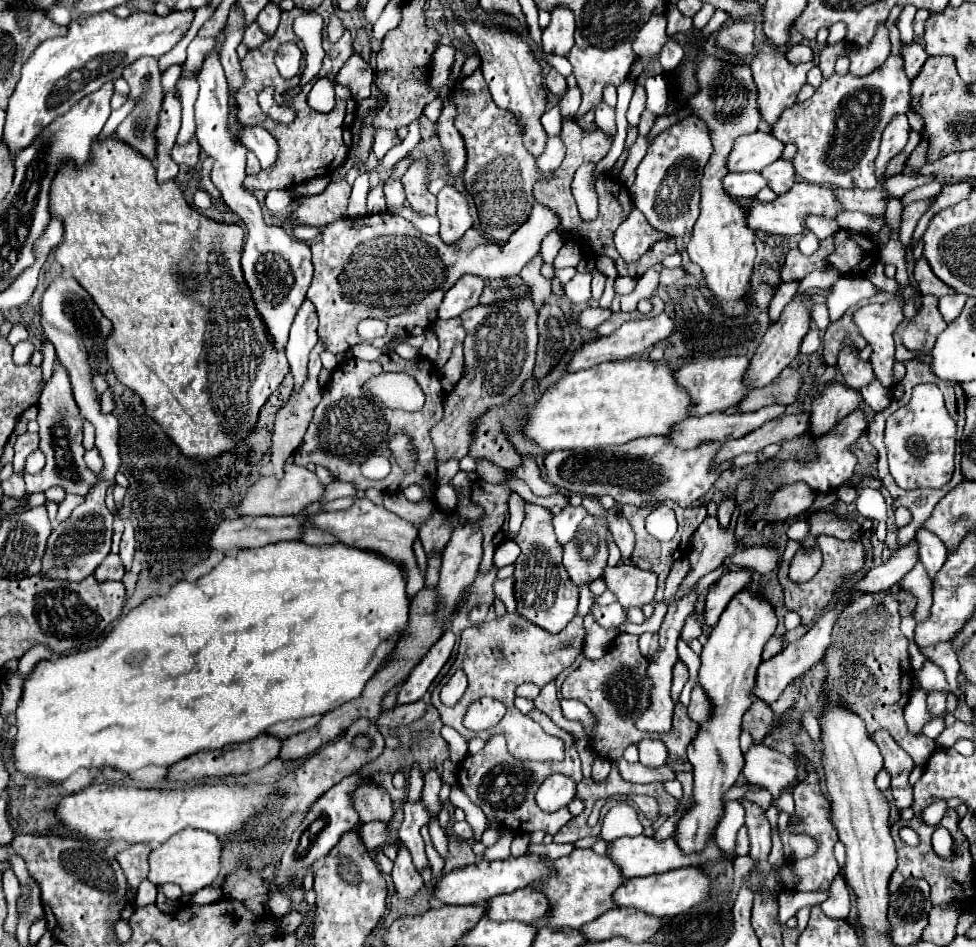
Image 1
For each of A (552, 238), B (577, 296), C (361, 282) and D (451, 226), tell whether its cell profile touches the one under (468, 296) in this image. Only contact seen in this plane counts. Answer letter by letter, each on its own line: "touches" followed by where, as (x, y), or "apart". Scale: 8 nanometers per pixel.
A: apart
B: apart
C: touches (453, 285)
D: apart

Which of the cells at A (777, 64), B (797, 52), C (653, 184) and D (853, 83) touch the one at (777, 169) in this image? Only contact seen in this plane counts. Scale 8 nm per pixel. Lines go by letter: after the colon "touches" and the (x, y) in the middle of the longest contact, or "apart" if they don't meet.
A: apart
B: apart
C: apart
D: touches (794, 170)

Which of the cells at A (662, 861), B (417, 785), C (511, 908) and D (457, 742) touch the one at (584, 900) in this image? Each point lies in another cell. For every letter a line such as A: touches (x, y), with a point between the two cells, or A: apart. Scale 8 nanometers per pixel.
A: touches (615, 864)
B: apart
C: touches (548, 901)
D: apart

